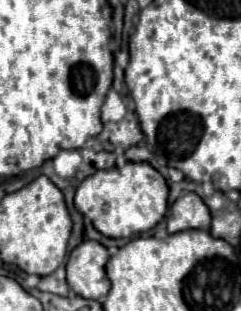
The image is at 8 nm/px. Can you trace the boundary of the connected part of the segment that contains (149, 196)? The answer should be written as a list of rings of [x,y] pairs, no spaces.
[[[125,162],[123,166],[97,170],[87,176],[75,192],[75,206],[103,236],[129,238],[151,230],[165,216],[167,196],[169,184],[159,170],[149,162]]]

